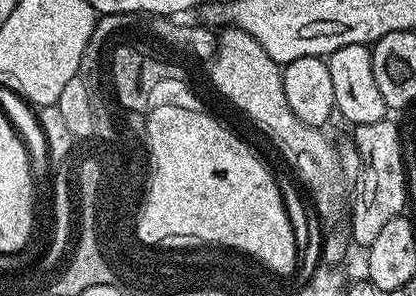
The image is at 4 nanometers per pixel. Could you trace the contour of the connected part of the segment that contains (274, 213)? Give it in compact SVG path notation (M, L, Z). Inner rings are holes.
M165 105L165 109L157 109L157 113L147 113L144 144L154 156L153 192L141 221L141 237L145 241L157 241L157 238L175 233L193 233L197 237L248 249L268 261L274 269L286 270L289 274L296 270L297 237L291 231L276 176L272 172L269 174L268 167L253 154L252 147L240 141L223 122L216 121L208 108L201 113L189 113L189 109Z

